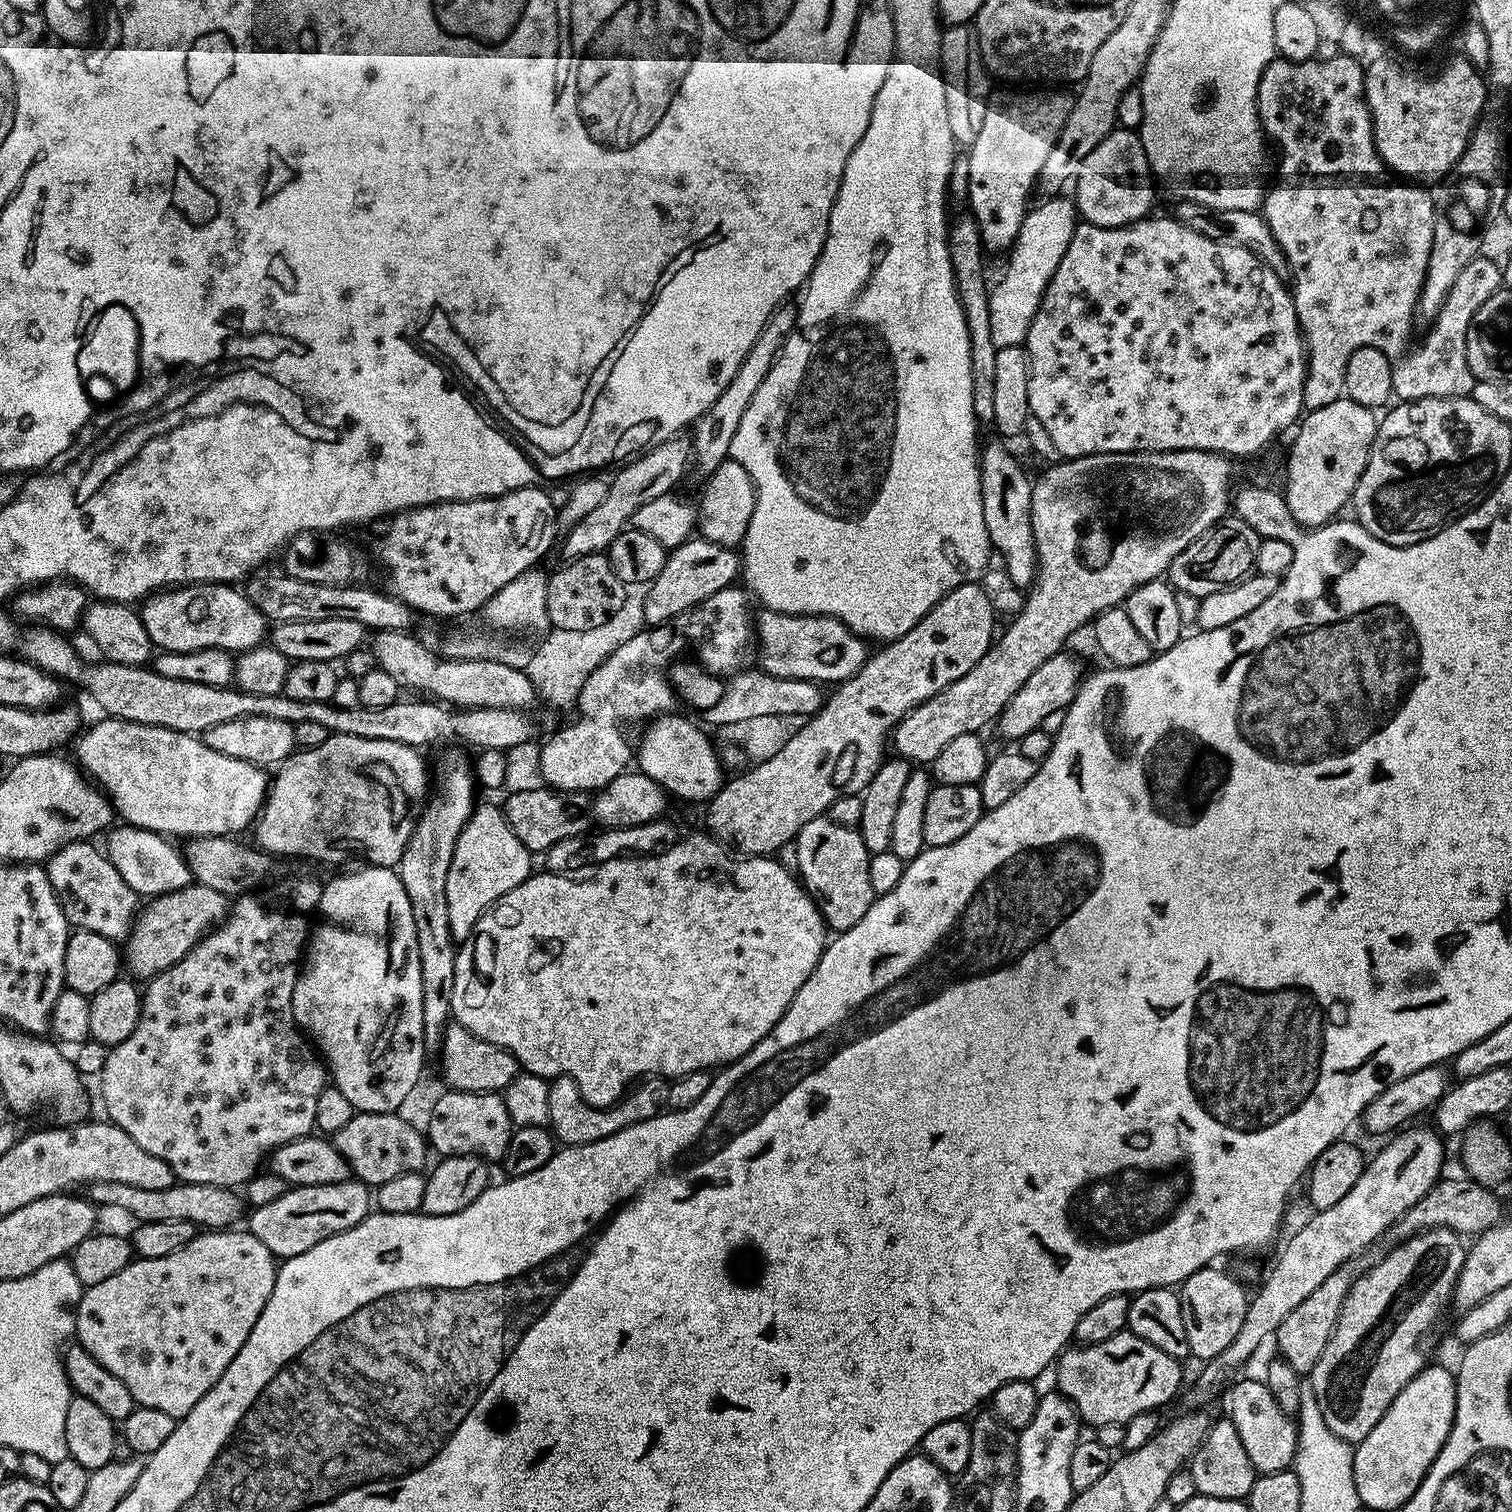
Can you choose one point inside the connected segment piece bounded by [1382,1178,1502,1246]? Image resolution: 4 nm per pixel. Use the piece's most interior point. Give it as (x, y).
(1467, 1208)

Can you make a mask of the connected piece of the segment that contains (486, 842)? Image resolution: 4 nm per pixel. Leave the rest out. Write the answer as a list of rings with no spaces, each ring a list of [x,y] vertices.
[[[483,804],[472,809],[472,817],[466,822],[462,834],[458,834],[454,858],[450,858],[450,870],[446,873],[450,934],[457,942],[467,940],[478,918],[498,897],[514,890],[514,886],[521,884],[534,872],[533,853],[518,842],[518,834],[514,834],[509,826],[503,807]]]

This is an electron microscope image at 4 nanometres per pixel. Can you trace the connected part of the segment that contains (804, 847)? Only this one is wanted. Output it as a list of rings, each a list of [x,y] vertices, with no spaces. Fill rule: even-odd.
[[[828,815],[806,822],[796,835],[797,866],[795,871],[808,893],[824,915],[825,925],[841,933],[862,922],[862,917],[876,903],[876,891],[870,886],[870,862],[866,842],[862,842],[856,828],[838,826]]]

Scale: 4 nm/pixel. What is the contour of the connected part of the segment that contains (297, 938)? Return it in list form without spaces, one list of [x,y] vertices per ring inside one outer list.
[[[300,876],[291,884],[287,878],[273,883],[267,890],[255,894],[235,897],[226,919],[211,932],[206,933],[196,945],[174,966],[165,972],[151,977],[147,981],[140,1001],[140,1017],[138,1026],[134,1026],[134,1034],[126,1038],[126,1042],[111,1045],[106,1058],[106,1066],[102,1066],[98,1083],[100,1096],[104,1099],[107,1119],[116,1124],[142,1150],[154,1154],[154,1158],[162,1158],[166,1166],[170,1166],[173,1177],[186,1184],[209,1184],[235,1189],[243,1186],[261,1171],[266,1157],[278,1146],[286,1142],[294,1142],[303,1136],[313,1135],[316,1128],[315,1112],[318,1111],[318,1094],[326,1086],[326,1064],[318,1055],[317,1049],[306,1039],[292,1013],[292,995],[296,985],[298,969],[302,964],[302,957],[306,952],[306,945],[310,940],[310,924],[304,916],[296,916],[296,912],[315,913],[320,906],[321,881],[311,880],[308,876]]]

